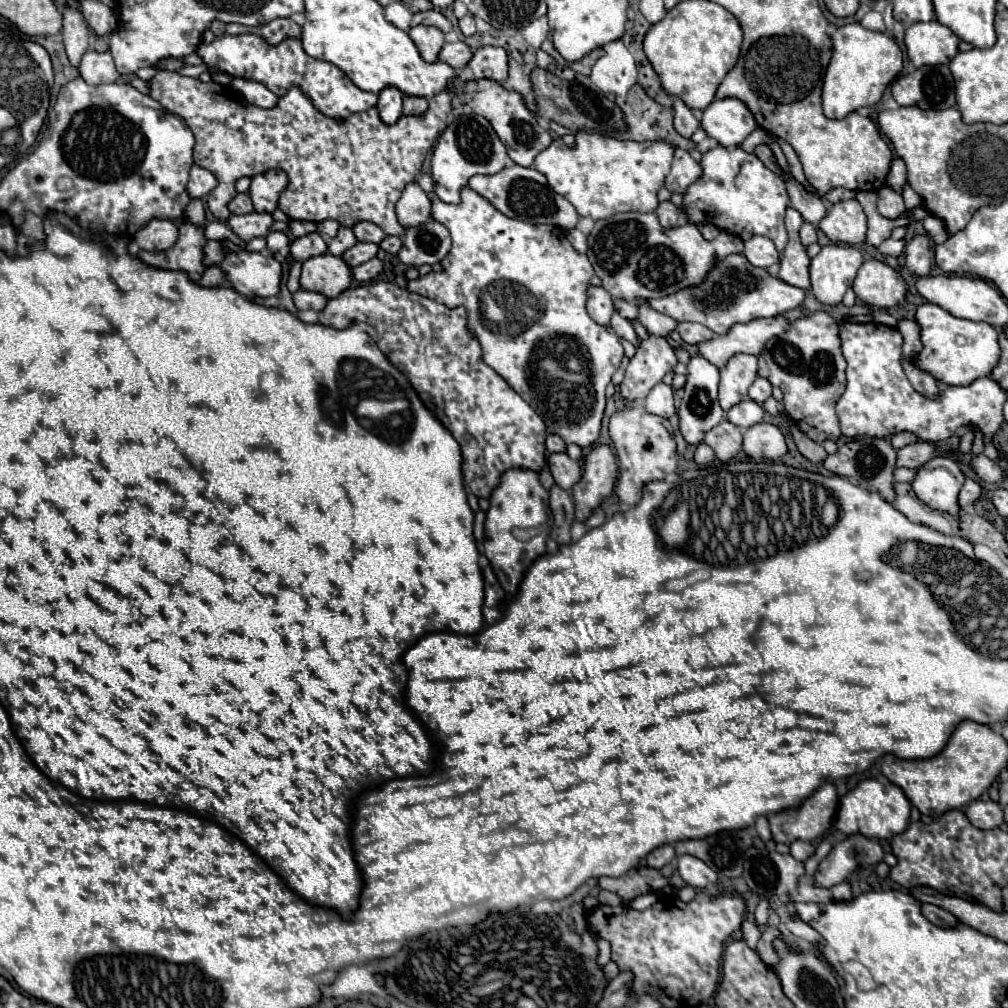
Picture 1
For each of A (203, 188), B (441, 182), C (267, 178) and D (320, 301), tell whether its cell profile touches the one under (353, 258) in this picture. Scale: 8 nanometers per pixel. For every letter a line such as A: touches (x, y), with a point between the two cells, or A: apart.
A: apart
B: apart
C: apart
D: apart

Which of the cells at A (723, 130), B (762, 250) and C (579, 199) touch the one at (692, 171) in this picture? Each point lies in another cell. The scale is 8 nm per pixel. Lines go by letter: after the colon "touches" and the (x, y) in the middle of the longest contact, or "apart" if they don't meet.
A: apart
B: apart
C: touches (670, 166)

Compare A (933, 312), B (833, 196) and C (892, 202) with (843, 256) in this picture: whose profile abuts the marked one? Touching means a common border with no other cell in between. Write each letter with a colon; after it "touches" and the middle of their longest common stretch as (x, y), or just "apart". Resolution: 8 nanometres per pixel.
A: apart
B: apart
C: apart

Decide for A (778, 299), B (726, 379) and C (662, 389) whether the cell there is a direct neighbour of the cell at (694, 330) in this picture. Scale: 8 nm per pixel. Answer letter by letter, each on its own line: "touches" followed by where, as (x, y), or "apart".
A: touches (699, 323)
B: apart
C: apart

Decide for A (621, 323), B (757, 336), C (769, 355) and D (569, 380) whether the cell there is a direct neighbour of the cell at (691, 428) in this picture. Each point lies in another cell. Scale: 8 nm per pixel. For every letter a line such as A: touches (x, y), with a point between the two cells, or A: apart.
A: apart
B: touches (709, 361)
C: apart
D: apart

